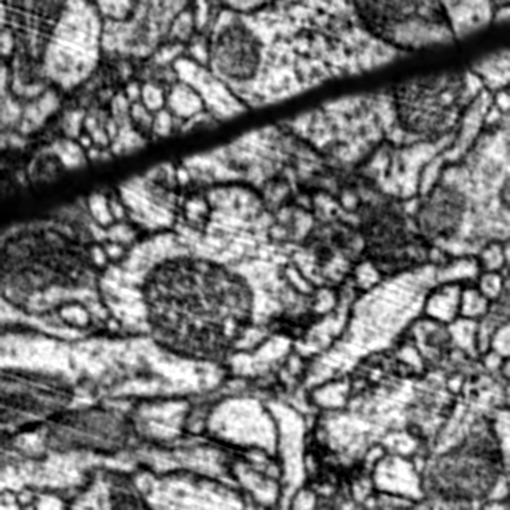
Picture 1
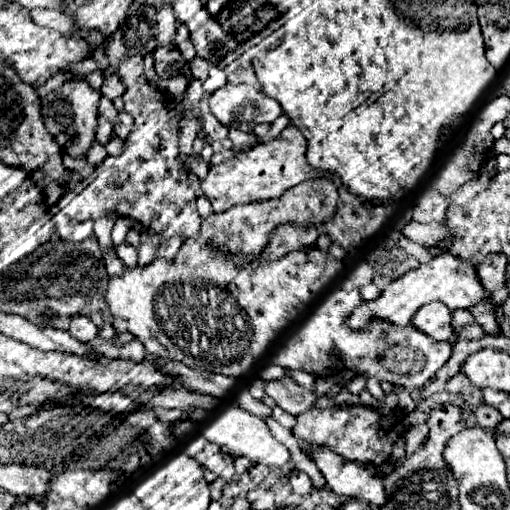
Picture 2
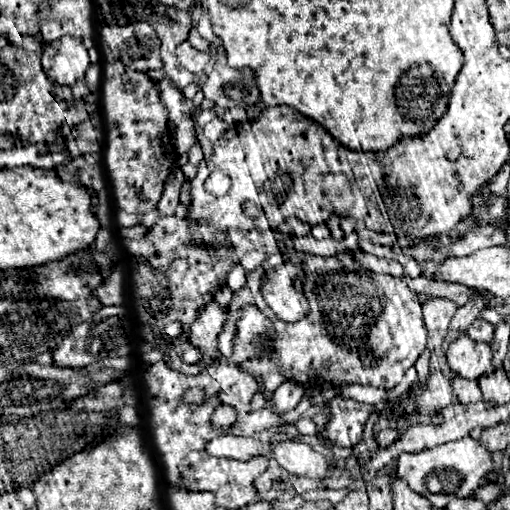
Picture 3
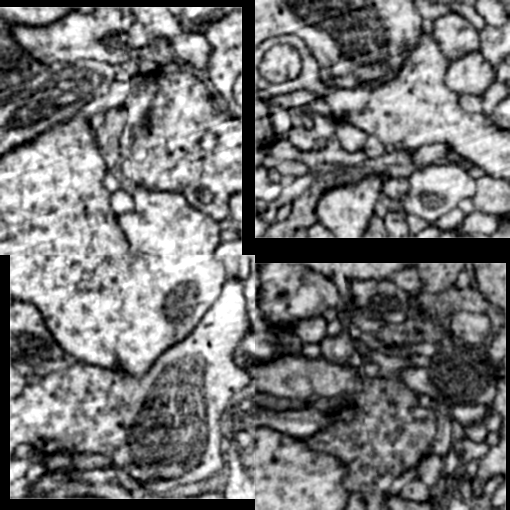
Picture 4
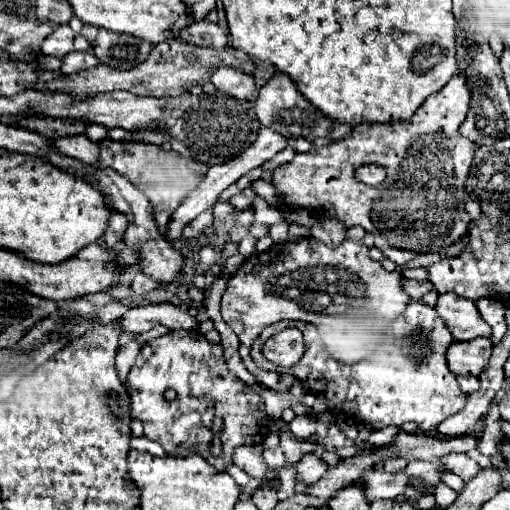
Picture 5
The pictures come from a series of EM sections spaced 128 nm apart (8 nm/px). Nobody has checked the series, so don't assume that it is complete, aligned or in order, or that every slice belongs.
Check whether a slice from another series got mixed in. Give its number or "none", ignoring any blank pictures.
none

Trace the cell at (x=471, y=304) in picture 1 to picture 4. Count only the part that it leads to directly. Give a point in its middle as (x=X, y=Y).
(x=506, y=70)

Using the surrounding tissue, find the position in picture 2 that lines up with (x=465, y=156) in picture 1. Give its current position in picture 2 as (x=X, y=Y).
(x=463, y=191)

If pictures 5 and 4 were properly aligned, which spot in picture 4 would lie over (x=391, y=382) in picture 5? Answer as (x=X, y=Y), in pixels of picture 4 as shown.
(x=388, y=96)

